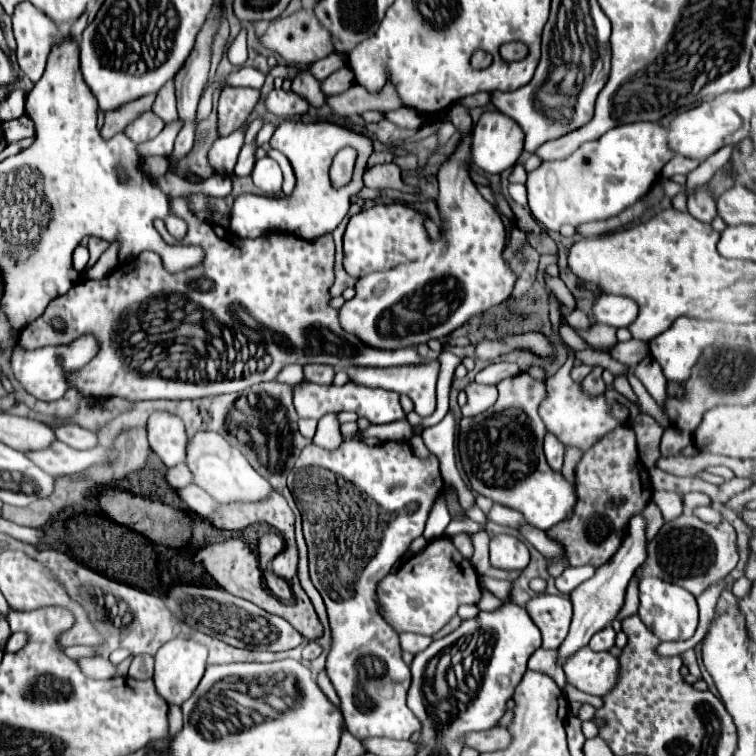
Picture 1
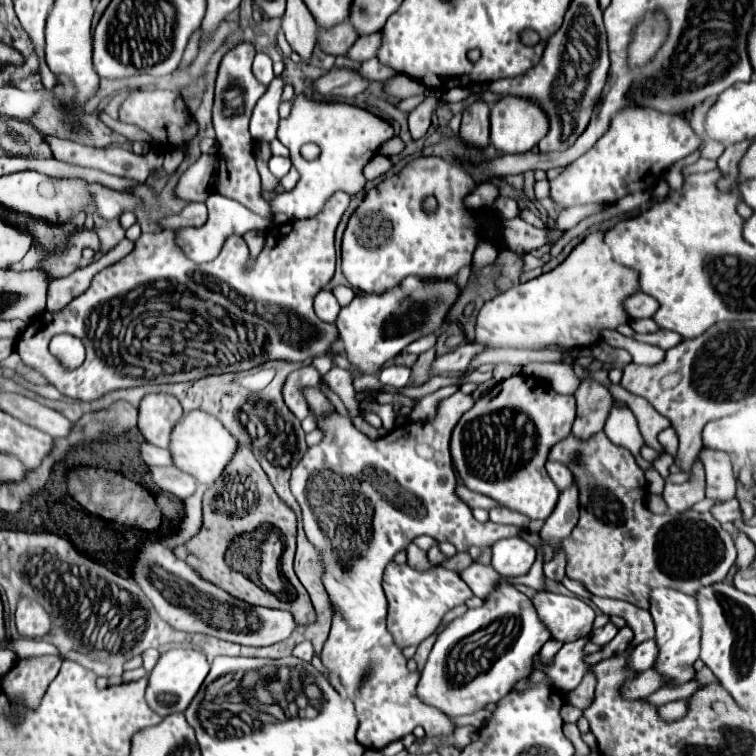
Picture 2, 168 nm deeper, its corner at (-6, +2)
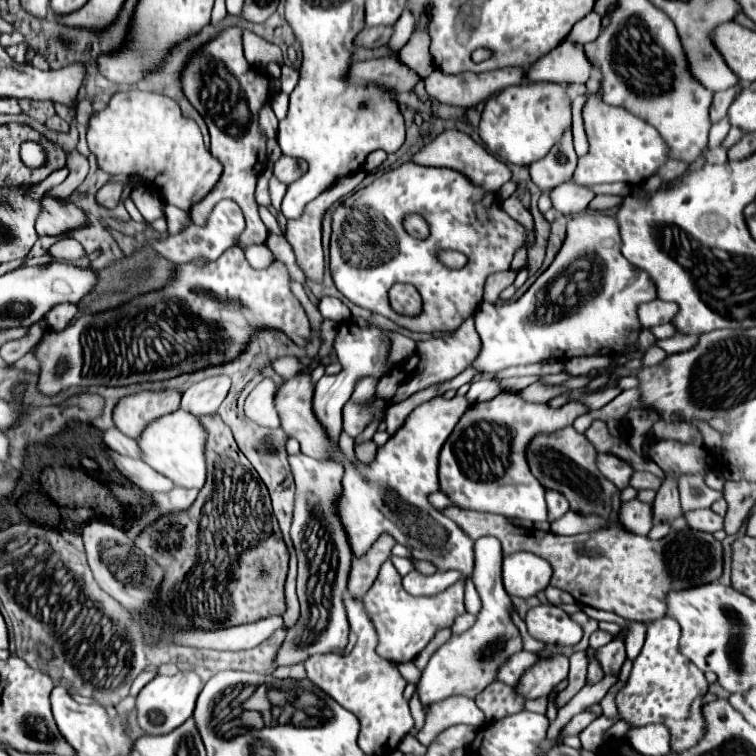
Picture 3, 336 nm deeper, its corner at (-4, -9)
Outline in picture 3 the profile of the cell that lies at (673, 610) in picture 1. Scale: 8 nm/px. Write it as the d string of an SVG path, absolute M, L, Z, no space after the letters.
M662 617L650 623L646 643L640 655L634 659L630 677L614 697L620 719L630 727L642 727L650 723L666 725L670 731L670 749L674 753L688 751L694 747L694 743L698 743L698 739L702 739L702 735L706 735L702 705L704 695L708 693L708 681L704 673L680 653L678 639L680 625L674 619Z

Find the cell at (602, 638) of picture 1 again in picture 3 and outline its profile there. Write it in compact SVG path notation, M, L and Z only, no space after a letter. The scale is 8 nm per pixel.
M596 629L592 635L590 635L590 647L592 649L600 649L602 645L606 645L606 643L610 643L614 637L610 635L610 633L606 633L606 631L600 631L600 629Z

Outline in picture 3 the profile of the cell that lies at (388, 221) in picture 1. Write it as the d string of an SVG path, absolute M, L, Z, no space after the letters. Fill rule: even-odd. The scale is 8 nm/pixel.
M402 163L396 169L390 169L382 177L374 179L368 187L358 189L350 197L342 201L332 213L332 237L330 237L330 273L334 279L336 289L354 305L362 309L370 309L394 321L398 327L408 331L456 331L470 315L476 313L478 305L482 303L482 287L488 275L510 269L510 261L520 247L530 249L536 241L534 229L522 227L518 221L506 215L500 207L498 195L490 195L490 191L482 191L482 187L474 187L466 175L458 175L458 171L450 171L446 167L422 167L416 163ZM406 215L420 215L430 225L430 235L426 239L416 239L406 233L404 217ZM438 249L456 249L468 257L468 263L458 269L446 269L438 259ZM394 283L410 283L414 285L422 299L424 309L418 317L402 317L392 313L388 303L388 289Z

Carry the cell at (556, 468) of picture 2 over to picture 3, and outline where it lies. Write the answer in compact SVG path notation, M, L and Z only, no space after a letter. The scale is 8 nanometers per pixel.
M546 491L546 503L548 503L548 523L560 519L568 511L568 501L558 491Z

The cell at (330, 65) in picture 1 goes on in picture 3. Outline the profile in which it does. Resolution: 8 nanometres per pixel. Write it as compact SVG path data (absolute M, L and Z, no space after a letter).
M406 9L404 13L402 13L402 17L396 21L396 25L394 25L394 35L392 35L392 39L390 39L390 47L394 49L394 53L398 53L400 51L400 47L410 39L410 35L412 35L412 31L414 31L414 15L410 15L410 9Z

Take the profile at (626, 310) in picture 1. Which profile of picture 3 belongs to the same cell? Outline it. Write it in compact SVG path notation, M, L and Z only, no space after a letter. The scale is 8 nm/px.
M654 299L650 303L644 303L638 309L642 327L654 327L654 325L670 323L670 319L674 319L676 313L678 313L678 305L676 303L662 303L662 299Z

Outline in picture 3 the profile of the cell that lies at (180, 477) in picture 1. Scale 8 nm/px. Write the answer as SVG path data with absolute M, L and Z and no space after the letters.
M116 427L104 429L104 431L102 431L102 441L104 441L110 449L114 449L114 451L118 451L118 453L122 453L122 455L140 457L140 449L138 449L136 441L130 439L128 435L122 435Z

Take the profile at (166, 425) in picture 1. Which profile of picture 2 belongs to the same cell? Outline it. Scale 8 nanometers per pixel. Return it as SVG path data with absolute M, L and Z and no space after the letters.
M148 394L140 402L138 428L150 444L158 448L168 448L172 428L180 422L182 414L184 410L174 396Z

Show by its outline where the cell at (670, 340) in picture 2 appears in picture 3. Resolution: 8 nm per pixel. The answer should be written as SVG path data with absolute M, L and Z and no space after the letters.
M674 335L666 341L656 341L656 345L672 355L672 353L682 353L682 351L694 347L694 343L698 343L698 339L700 339L700 335Z

